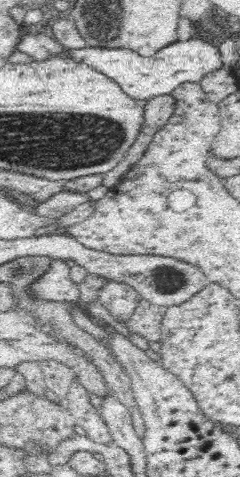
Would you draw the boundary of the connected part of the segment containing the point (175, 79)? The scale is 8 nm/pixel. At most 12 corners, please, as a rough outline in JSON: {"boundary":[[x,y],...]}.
{"boundary":[[192,35],[153,56],[86,46],[70,54],[137,100],[199,83],[223,63]]}

